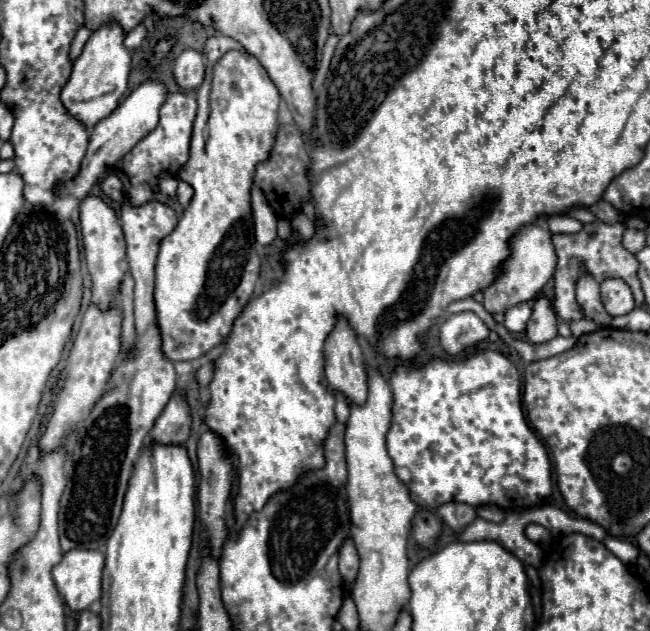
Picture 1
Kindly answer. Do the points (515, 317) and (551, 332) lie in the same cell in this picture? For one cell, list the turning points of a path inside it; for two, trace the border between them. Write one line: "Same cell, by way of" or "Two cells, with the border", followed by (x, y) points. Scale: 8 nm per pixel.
Two cells, with the border (523, 335), (526, 331), (528, 322), (531, 320), (532, 317), (532, 304)

